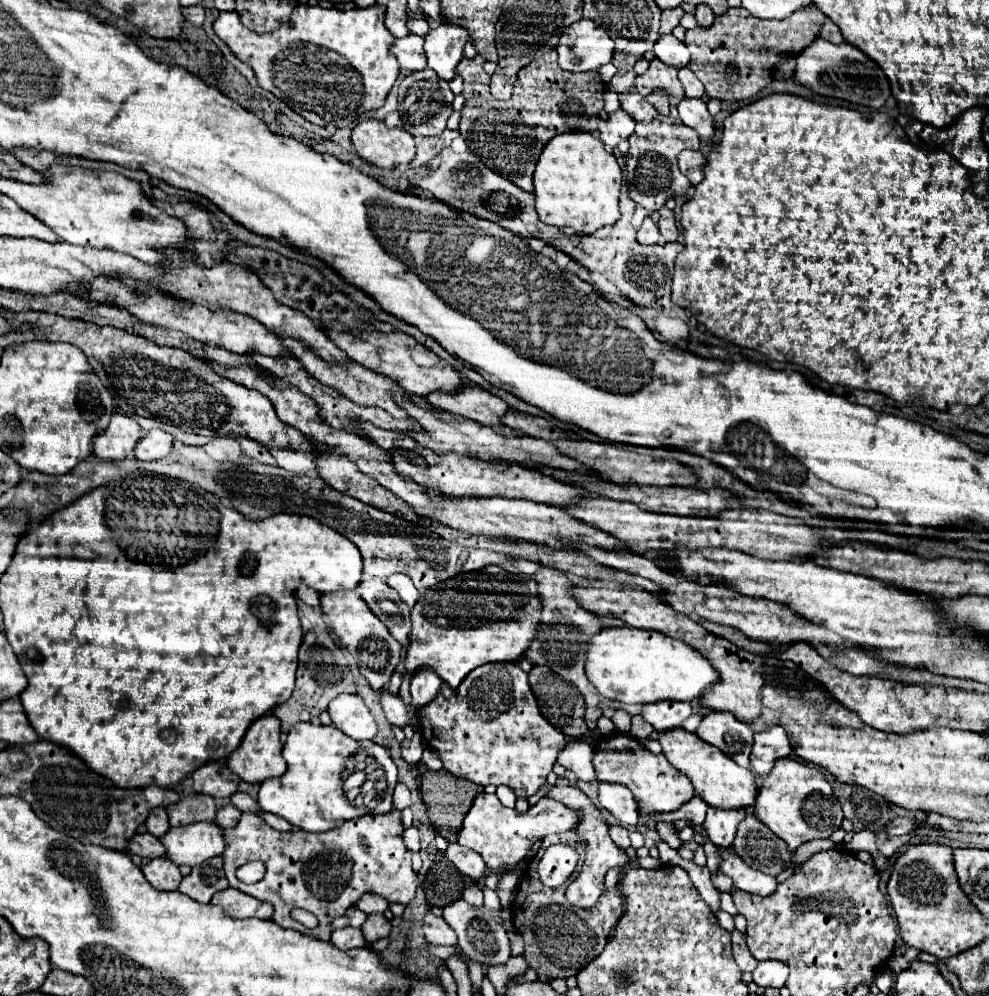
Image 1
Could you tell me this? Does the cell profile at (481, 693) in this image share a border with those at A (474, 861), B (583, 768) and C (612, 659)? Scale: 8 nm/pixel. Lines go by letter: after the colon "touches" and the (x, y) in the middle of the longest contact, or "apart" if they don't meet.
A: apart
B: touches (561, 750)
C: apart

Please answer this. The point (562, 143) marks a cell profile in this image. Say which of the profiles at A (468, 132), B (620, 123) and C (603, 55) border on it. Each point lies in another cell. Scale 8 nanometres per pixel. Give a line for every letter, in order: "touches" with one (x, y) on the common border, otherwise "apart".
A: touches (535, 166)
B: touches (604, 145)
C: apart

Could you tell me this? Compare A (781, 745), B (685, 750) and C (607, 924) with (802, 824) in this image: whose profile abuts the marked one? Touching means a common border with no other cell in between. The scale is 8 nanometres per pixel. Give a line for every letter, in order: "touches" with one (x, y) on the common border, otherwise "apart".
A: touches (774, 764)
B: touches (755, 797)
C: apart

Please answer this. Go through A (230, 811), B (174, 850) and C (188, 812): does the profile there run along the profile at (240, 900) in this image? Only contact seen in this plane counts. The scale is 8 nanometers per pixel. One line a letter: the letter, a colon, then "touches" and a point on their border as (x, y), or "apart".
A: apart
B: apart
C: apart

